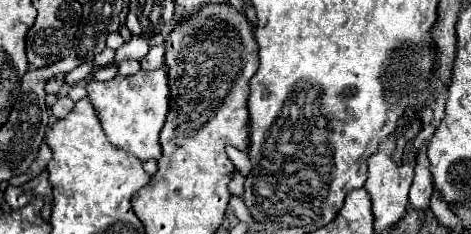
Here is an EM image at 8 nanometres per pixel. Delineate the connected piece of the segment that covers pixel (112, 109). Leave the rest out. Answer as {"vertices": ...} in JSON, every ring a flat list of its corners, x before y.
{"vertices":[[168,67,156,71,140,71,136,75,116,75,110,81,88,81,86,83,88,99,94,105,100,125,112,145,132,153,140,161,154,159,162,155,160,131,166,123,168,105,170,105,170,85,168,85]]}

